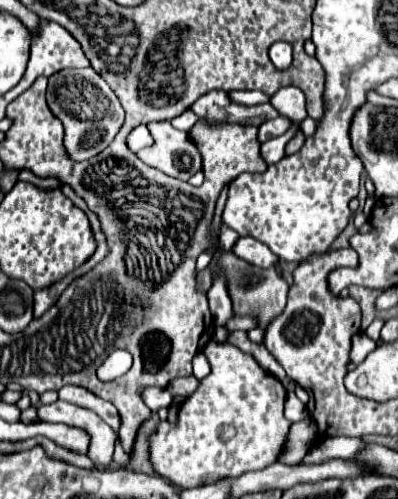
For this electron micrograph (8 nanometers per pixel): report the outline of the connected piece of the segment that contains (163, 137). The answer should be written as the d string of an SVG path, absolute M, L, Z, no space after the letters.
M152 122L148 128L154 144L138 152L138 158L144 158L148 166L185 182L201 170L202 158L198 146L188 132L176 130L170 122Z

